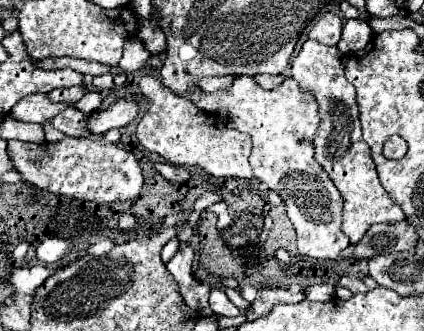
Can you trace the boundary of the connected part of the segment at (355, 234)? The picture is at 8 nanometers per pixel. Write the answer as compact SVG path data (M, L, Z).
M307 40L291 62L291 76L303 88L309 88L319 104L321 124L313 136L315 160L323 166L343 196L343 234L351 240L351 244L357 244L371 224L403 220L405 214L401 206L393 202L393 198L381 186L369 146L361 138L355 92L353 86L349 86L345 80L345 54L341 54L337 46L325 46L317 44L315 40Z

